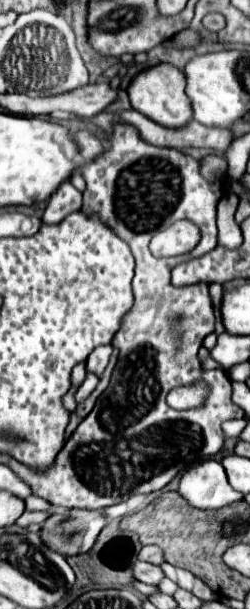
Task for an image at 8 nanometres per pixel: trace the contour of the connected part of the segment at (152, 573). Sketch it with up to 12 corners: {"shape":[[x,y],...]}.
{"shape":[[145,561],[133,565],[137,581],[159,585],[165,577],[163,569]]}

